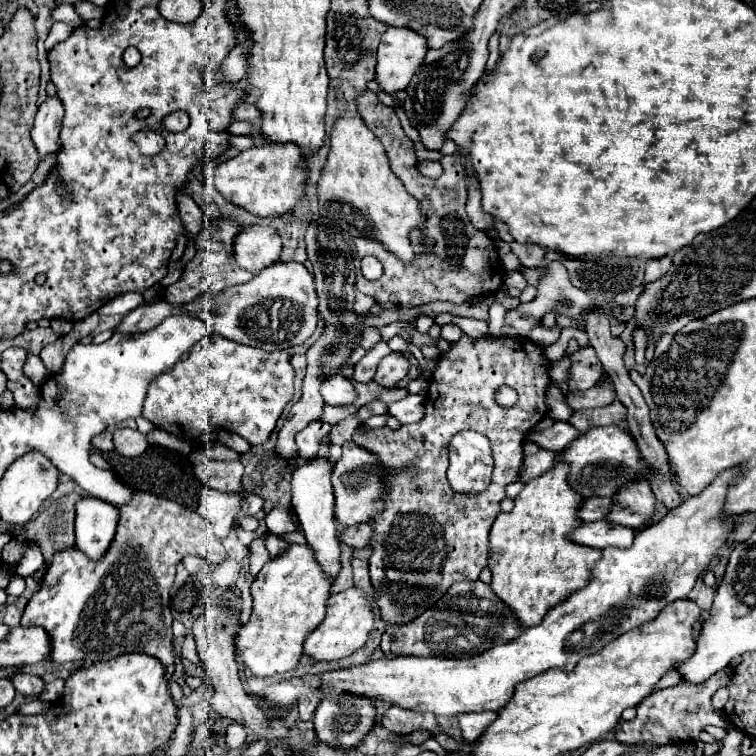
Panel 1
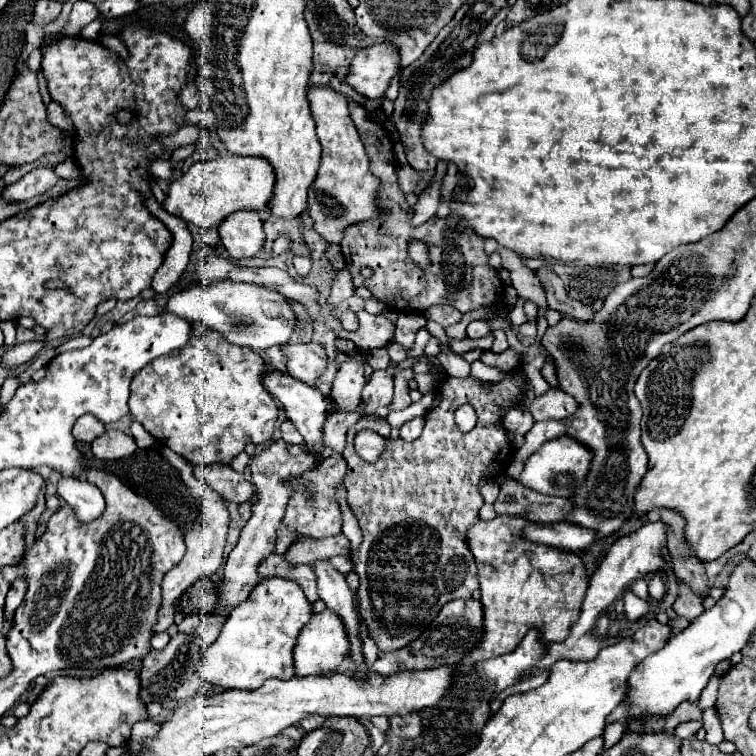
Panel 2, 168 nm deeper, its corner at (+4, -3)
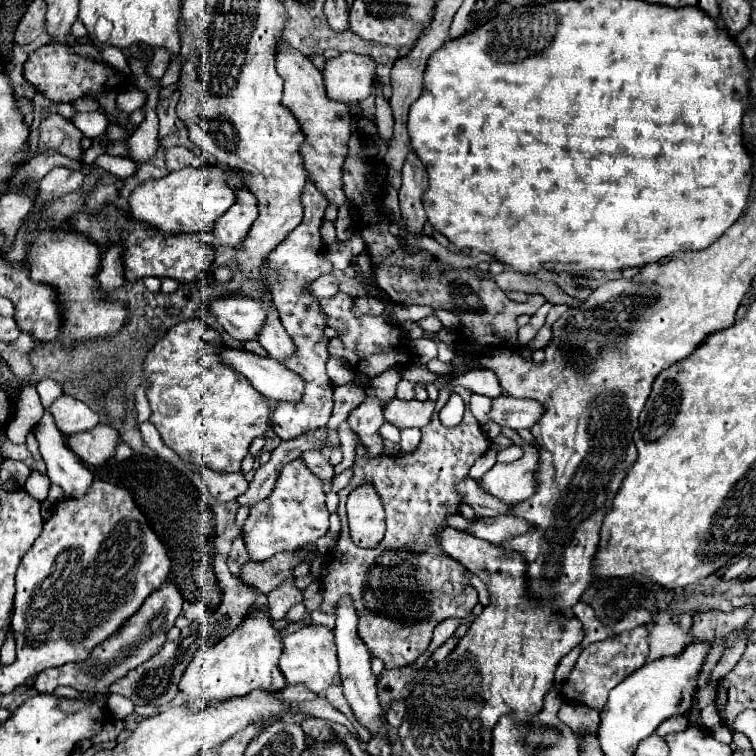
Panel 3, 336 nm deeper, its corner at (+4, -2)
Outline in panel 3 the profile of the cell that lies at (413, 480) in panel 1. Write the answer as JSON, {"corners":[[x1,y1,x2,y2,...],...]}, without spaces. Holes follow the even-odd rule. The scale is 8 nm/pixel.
{"corners":[[462,386,440,388,438,400,436,400,436,410,432,414,430,424,426,424,422,428,422,442,414,454,406,454,406,456,382,454,378,458,368,458,364,454,364,448,360,448,360,444,358,444,356,460,354,460,354,476,352,476,350,484,346,488,342,488,338,494,340,496,338,516,340,516,342,532,334,546,334,552,328,554,328,558,326,558,326,574,320,578,322,590,324,590,320,612,332,614,332,610,336,610,334,606,336,606,336,600,340,600,340,596,346,596,346,594,352,596,352,602,354,602,354,608,358,614,358,636,366,644,370,656,380,658,386,668,402,668,402,666,412,664,420,654,426,652,426,648,432,640,432,632,442,620,466,618,472,612,472,608,478,604,478,594,468,582,468,572,456,560,444,556,444,552,440,550,440,546,436,542,436,530,444,528,446,516,454,514,456,508,460,506,460,496,456,494,456,484,462,478,468,478,468,470,472,468,476,458,486,454,486,450,490,448,490,440,482,434,480,424,468,410,470,396,472,396,472,392],[452,392,462,396,462,400,466,404,466,412,458,426,448,428,440,422,438,412,446,404,446,400],[364,482,372,482,372,486,376,488,376,492,382,500,382,506,386,510,386,536,384,536,382,544,376,546,374,550,358,548,350,540,350,534,348,534,348,520,346,520,348,492,358,488]]}

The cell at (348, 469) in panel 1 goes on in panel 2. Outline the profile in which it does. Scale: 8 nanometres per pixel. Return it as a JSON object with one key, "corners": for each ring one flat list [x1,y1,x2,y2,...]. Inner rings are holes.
{"corners":[[332,453,330,457,326,457,320,465,318,471,314,473,306,473,304,477,298,477,294,481,294,495,288,503,284,521,280,523,278,529,278,537,276,537,276,553,284,553,298,537,312,537,312,539,322,539,322,537,332,537,332,535,340,535,342,533,342,511,340,511,340,503,336,501,334,493,336,493,336,485,344,483,348,465,344,461,344,457,340,453],[310,485,314,491,312,499,306,499,302,493,302,487]]}

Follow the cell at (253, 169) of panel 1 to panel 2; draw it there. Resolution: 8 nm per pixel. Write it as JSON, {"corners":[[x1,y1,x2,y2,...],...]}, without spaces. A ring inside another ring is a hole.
{"corners":[[218,157,212,161,198,161,180,179,170,183,164,209,172,215,180,215,184,221,196,223,200,229,208,229,222,223,236,211,262,211,268,207,274,193,276,173,264,157]]}

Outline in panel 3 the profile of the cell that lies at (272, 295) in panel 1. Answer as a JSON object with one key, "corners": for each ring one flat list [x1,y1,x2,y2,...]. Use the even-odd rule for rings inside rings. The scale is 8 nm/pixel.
{"corners":[[242,296,216,298,212,302,212,312,220,326,236,340,254,340,266,320,260,302]]}

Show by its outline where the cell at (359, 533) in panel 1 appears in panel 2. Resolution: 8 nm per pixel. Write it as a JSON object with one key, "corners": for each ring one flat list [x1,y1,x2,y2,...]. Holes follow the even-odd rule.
{"corners":[[344,535,324,537,324,539,296,539,286,551,286,559,292,565,308,563,312,565,316,559,330,559,334,555,350,555,350,541]]}

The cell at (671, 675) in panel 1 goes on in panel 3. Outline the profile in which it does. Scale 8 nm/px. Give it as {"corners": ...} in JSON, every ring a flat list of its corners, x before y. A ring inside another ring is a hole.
{"corners":[[564,702,560,712,558,712,558,718,570,726,574,730,574,736,580,740,582,736,582,726,590,726,598,732,598,712,584,706,584,704,578,704,578,702]]}

